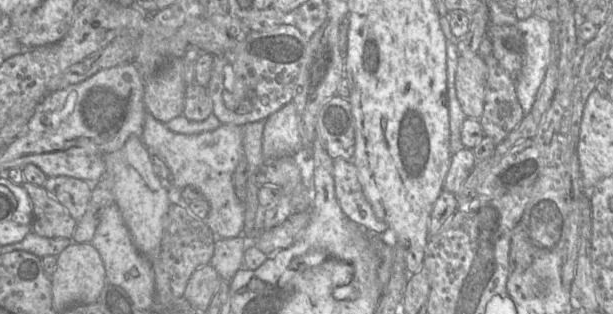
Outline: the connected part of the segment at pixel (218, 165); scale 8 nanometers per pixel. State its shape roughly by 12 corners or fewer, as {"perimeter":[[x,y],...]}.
{"perimeter":[[147,112],[141,140],[174,190],[196,186],[217,237],[210,265],[243,267],[245,203],[233,181],[242,127],[186,135]]}

